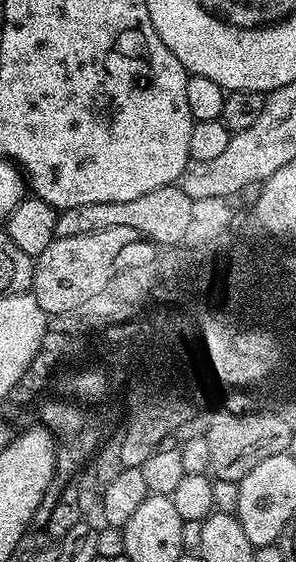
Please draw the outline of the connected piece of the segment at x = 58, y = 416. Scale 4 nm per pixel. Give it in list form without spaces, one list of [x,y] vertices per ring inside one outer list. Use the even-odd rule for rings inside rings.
[[[51,399],[41,404],[36,404],[36,415],[38,424],[54,436],[56,443],[55,471],[53,472],[51,482],[48,483],[48,490],[44,493],[44,498],[40,501],[36,514],[32,517],[31,527],[37,529],[46,528],[51,517],[51,513],[60,499],[62,489],[65,488],[82,470],[83,466],[88,464],[99,449],[103,435],[100,427],[92,420],[93,417],[82,410],[78,402],[61,401]]]

